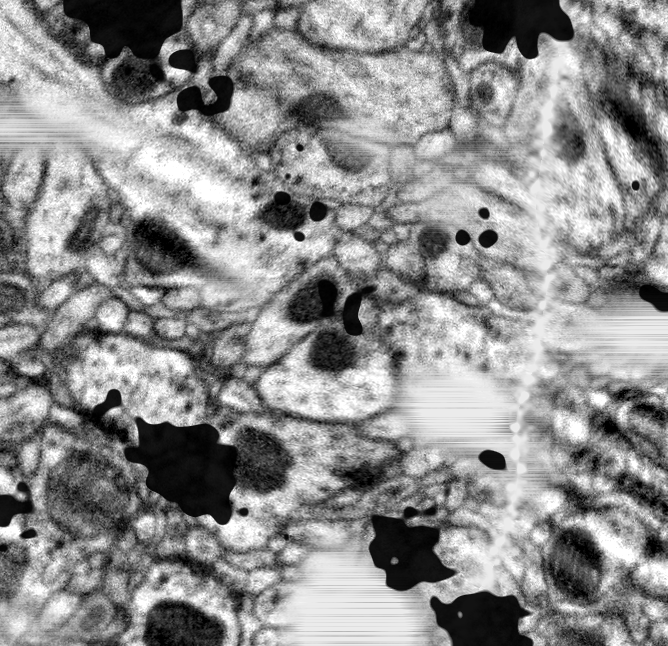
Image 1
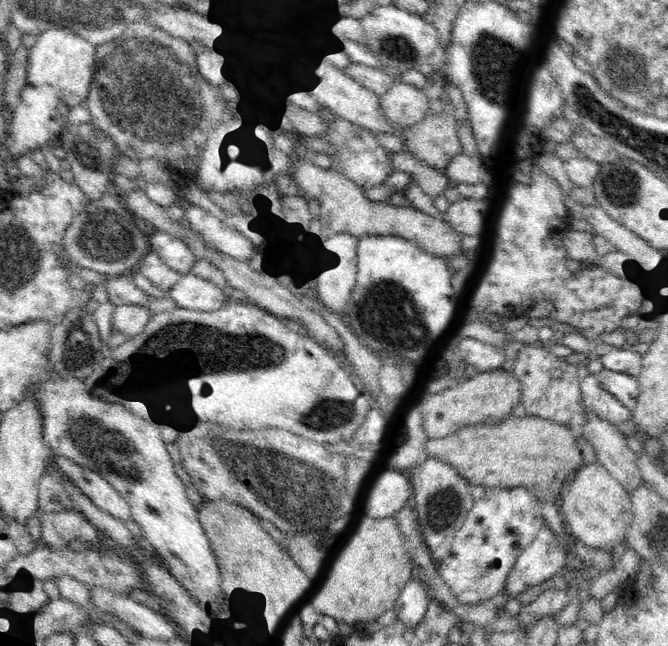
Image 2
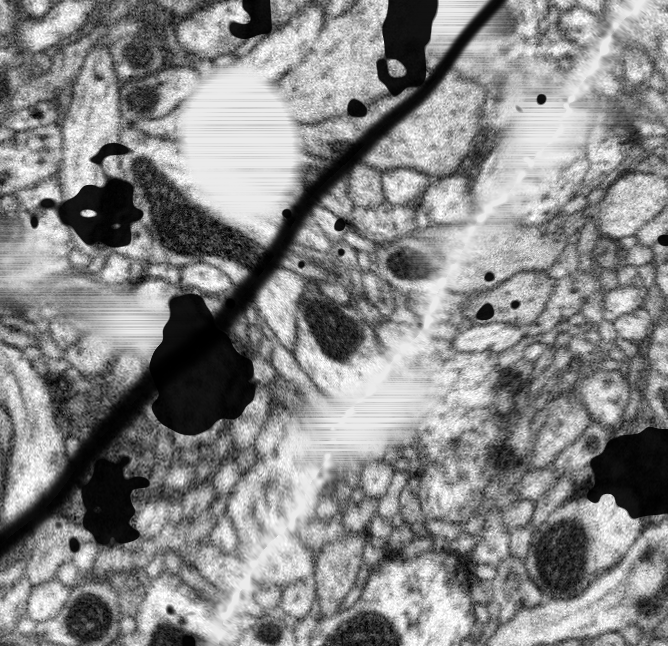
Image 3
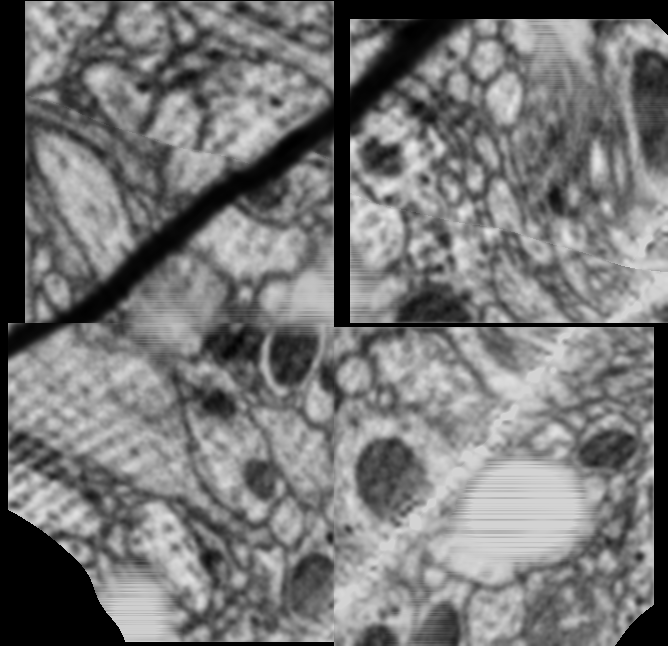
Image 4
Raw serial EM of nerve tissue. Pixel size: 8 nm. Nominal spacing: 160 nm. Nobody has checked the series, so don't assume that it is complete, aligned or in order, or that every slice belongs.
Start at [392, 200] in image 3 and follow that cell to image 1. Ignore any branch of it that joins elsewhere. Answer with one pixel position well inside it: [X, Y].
[433, 145]

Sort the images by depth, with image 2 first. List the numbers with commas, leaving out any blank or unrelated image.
2, 3, 1, 4

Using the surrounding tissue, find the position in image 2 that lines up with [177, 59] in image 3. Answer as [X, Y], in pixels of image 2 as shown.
[91, 511]

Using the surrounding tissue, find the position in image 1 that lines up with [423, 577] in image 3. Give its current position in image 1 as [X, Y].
[462, 544]

